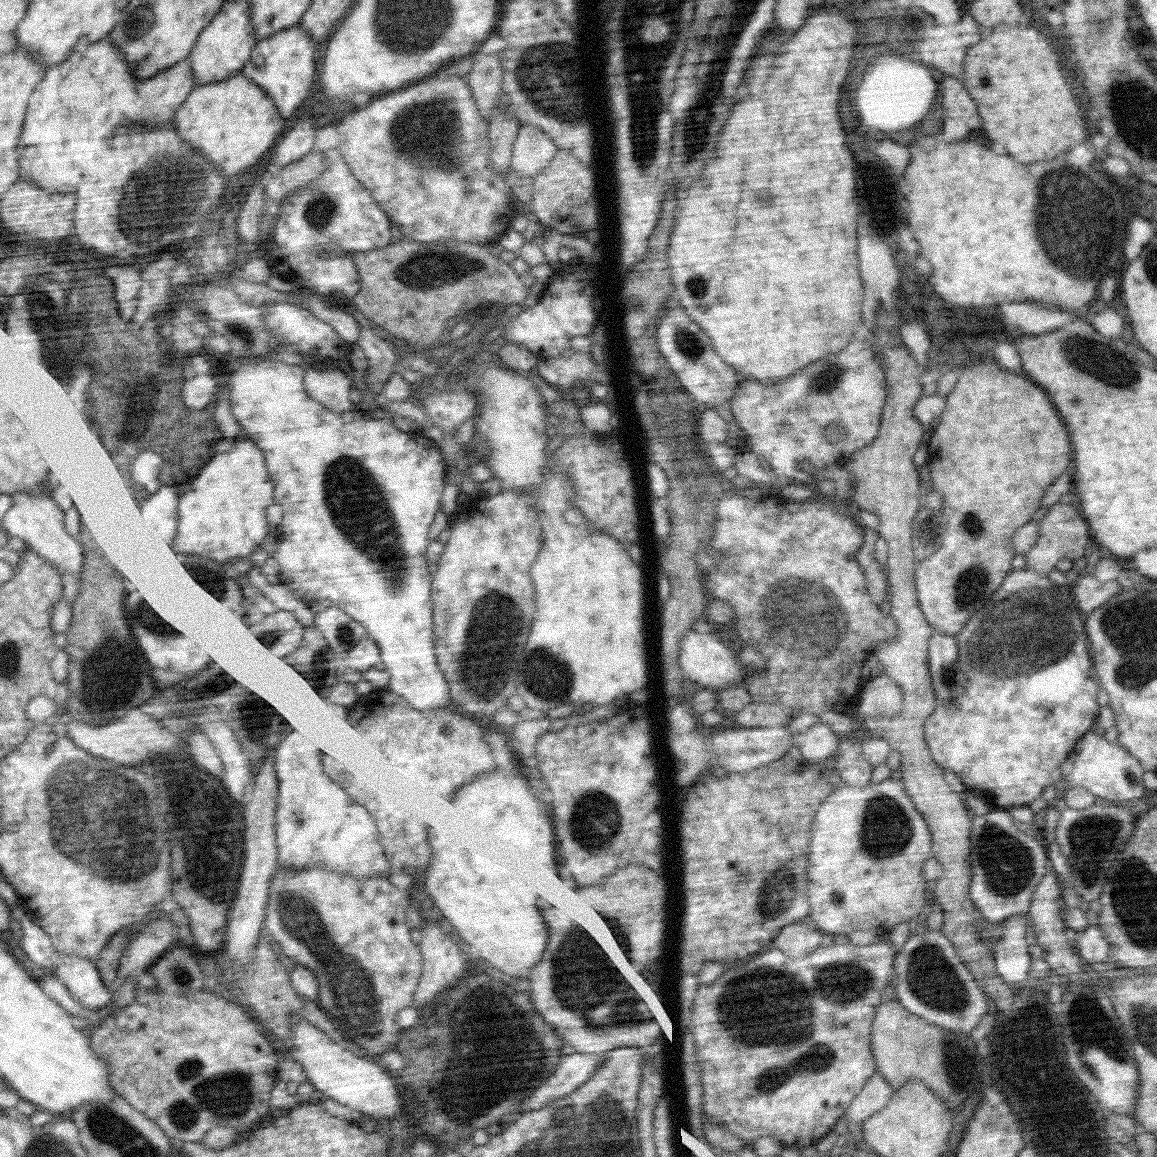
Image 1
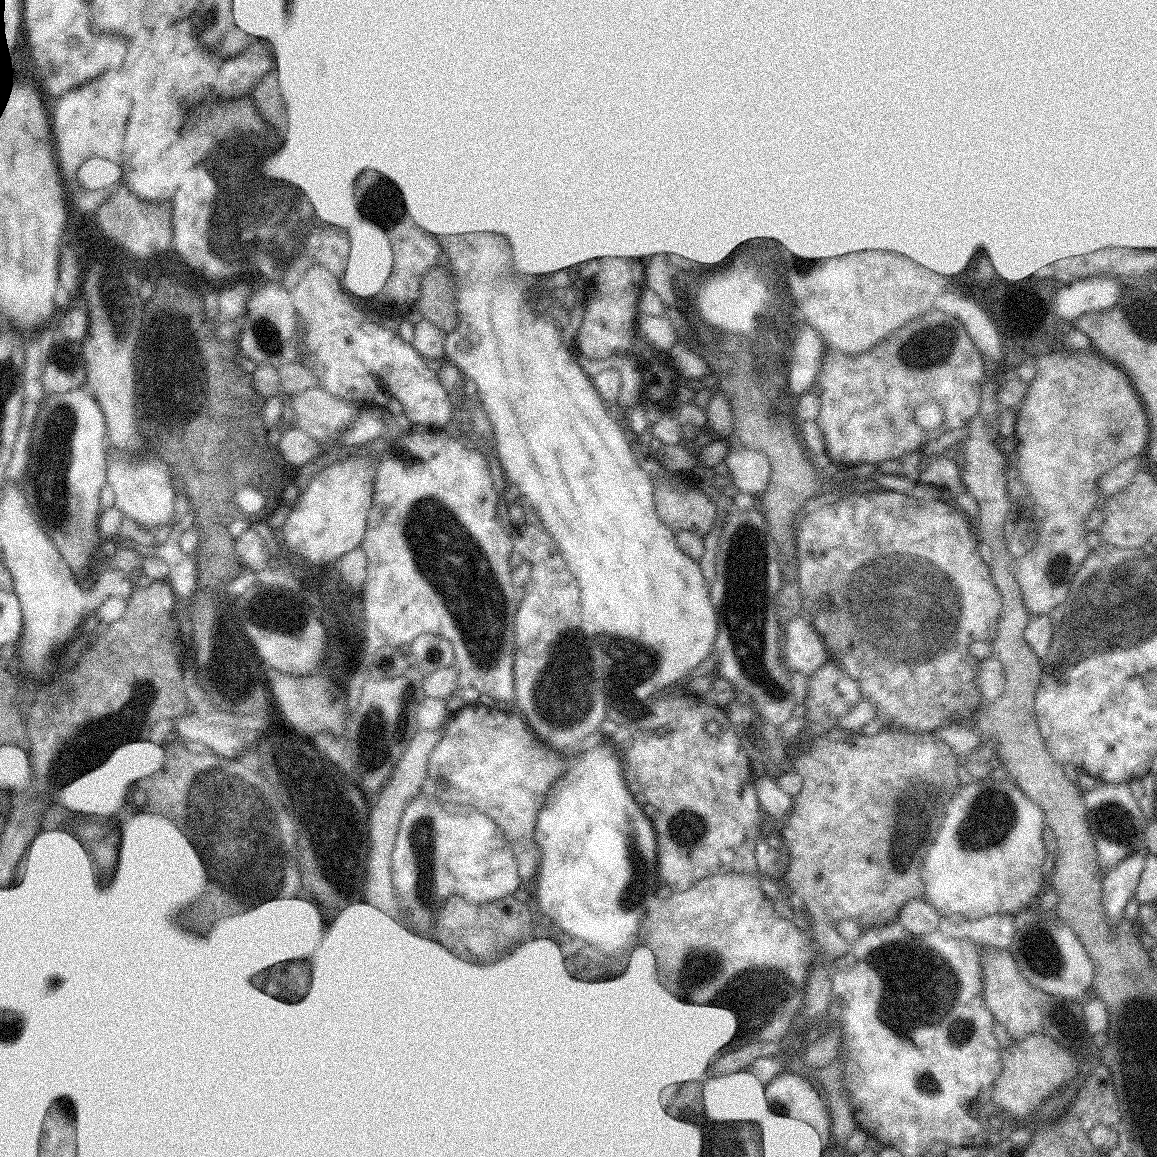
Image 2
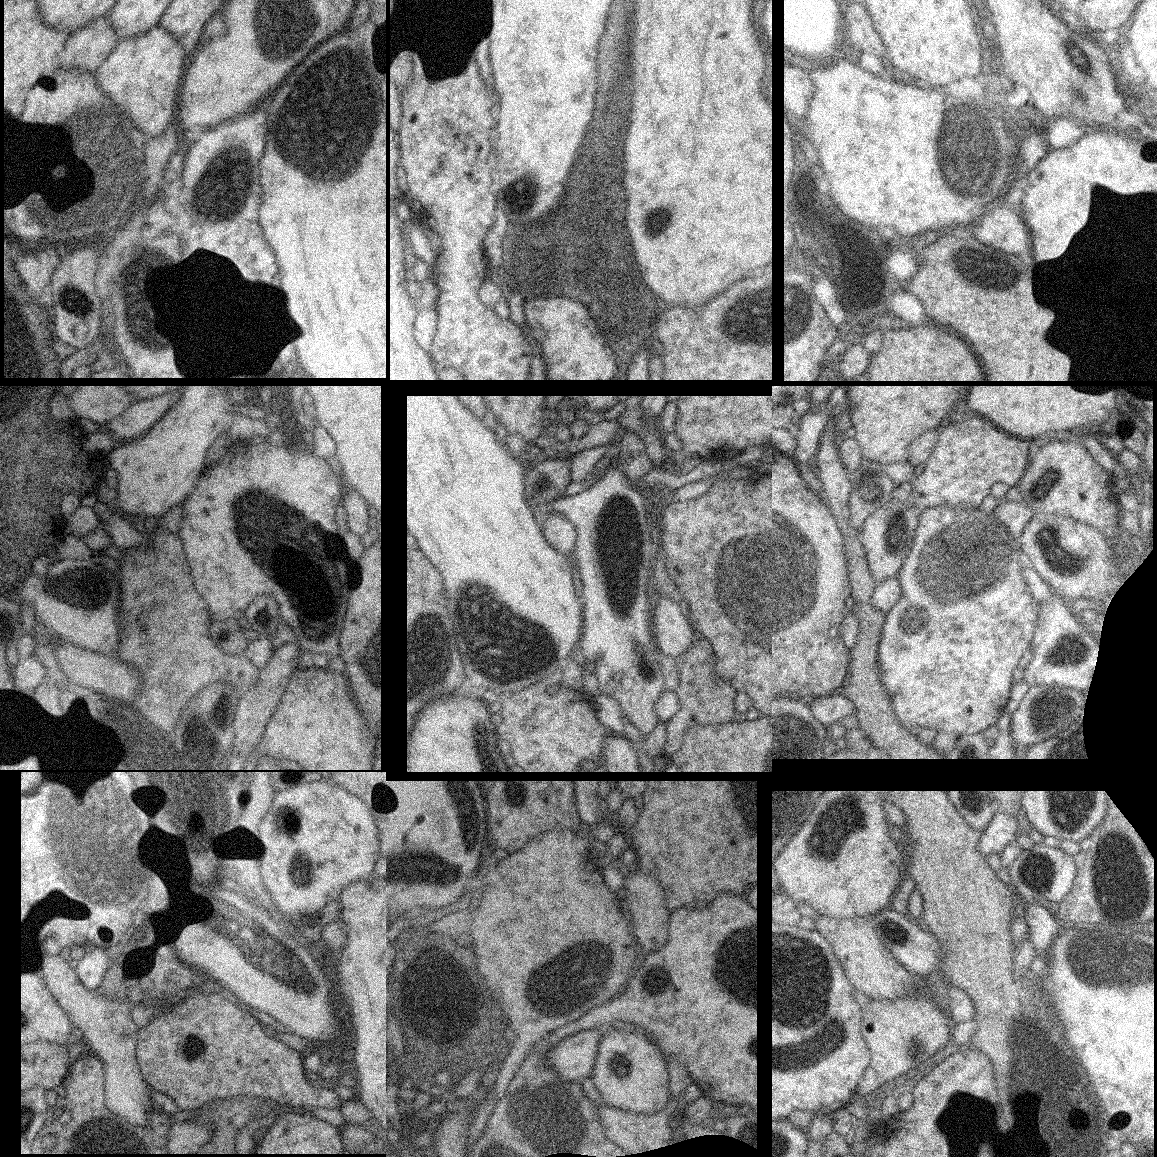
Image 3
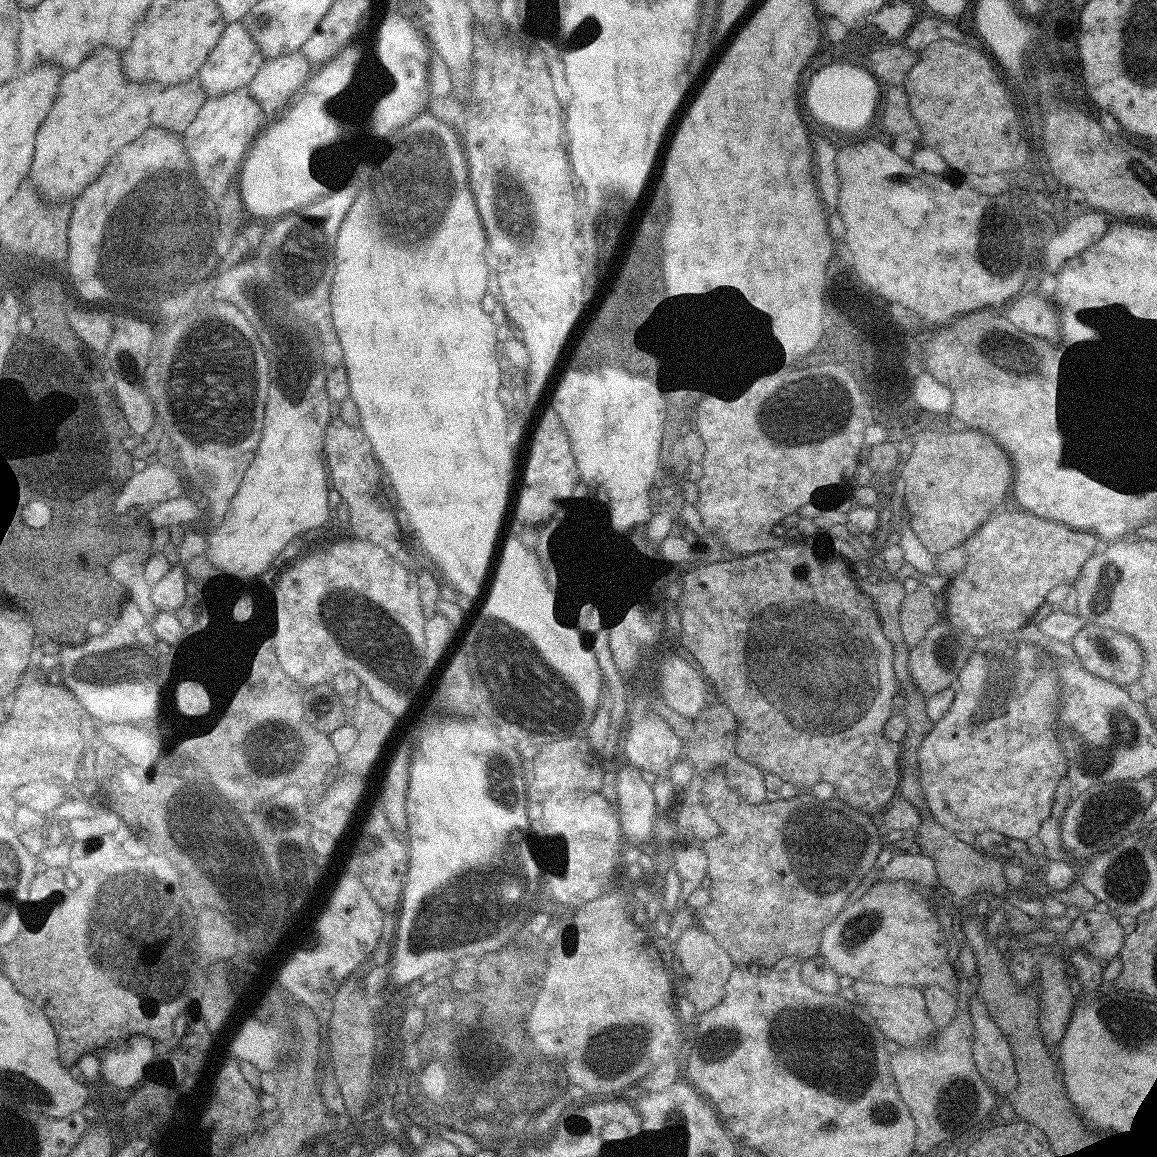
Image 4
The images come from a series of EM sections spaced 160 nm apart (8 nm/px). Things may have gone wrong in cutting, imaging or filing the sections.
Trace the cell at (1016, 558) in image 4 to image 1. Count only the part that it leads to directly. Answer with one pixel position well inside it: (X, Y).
(1063, 533)

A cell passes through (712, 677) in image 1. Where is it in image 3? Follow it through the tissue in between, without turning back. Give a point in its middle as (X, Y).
(674, 634)

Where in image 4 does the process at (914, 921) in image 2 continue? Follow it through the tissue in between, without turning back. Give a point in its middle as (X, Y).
(816, 973)

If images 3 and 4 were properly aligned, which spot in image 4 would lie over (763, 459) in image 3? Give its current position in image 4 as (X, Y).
(799, 532)

